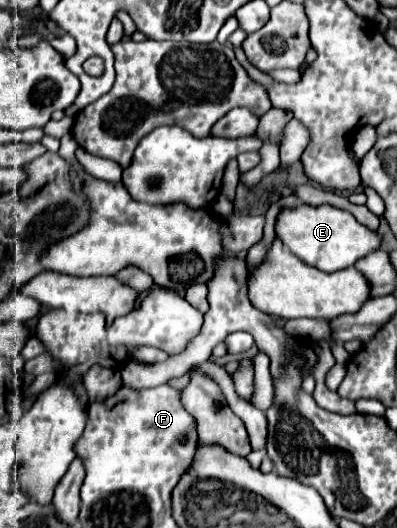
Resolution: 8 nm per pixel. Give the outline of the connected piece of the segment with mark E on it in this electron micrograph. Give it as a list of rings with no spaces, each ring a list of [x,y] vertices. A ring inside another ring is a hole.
[[[298,203],[294,207],[282,207],[274,227],[284,247],[288,247],[296,257],[300,257],[300,261],[328,273],[352,267],[360,257],[376,251],[380,245],[380,235],[376,231],[370,231],[362,223],[358,223],[350,211],[328,203]]]

